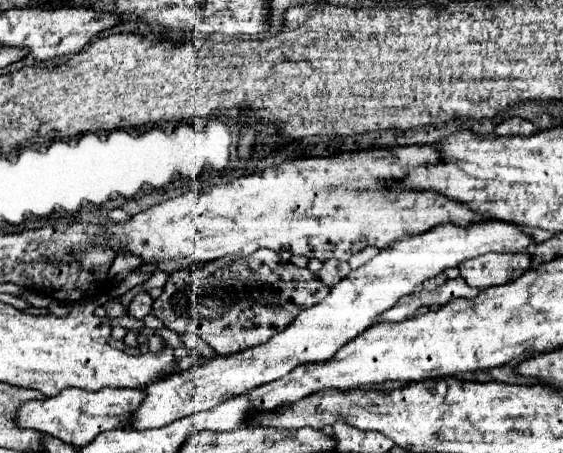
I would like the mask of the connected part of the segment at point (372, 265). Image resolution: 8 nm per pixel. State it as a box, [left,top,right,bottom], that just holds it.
[128,218,534,428]

